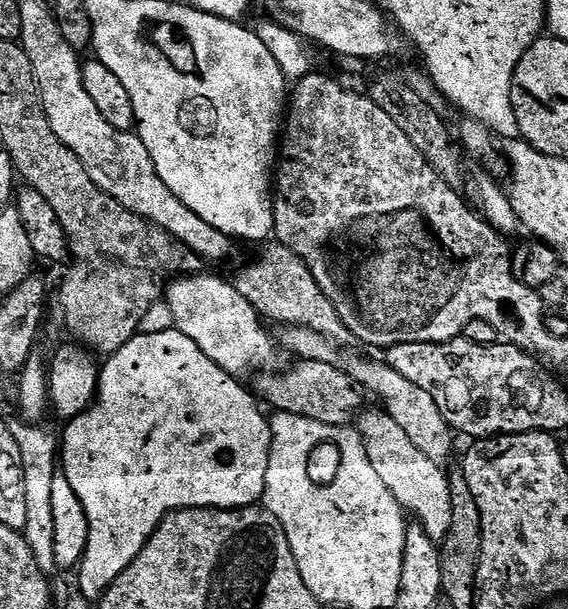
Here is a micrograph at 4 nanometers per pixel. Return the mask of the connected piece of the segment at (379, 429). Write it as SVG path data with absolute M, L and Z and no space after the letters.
M364 409L357 419L357 429L363 438L369 464L373 464L377 476L381 476L381 481L385 483L385 488L393 492L404 511L421 523L434 542L442 543L453 520L451 479L448 471L443 471L444 467L440 463L429 460L429 456L417 449L409 436L405 436L405 428L401 428L401 424L393 420L393 416L380 409Z

